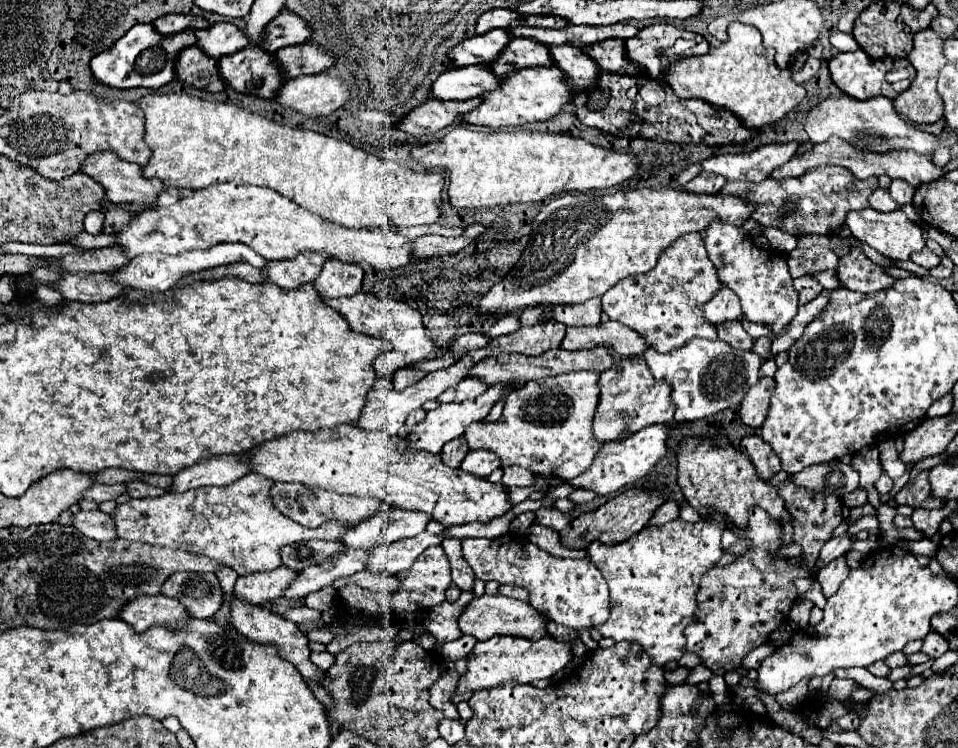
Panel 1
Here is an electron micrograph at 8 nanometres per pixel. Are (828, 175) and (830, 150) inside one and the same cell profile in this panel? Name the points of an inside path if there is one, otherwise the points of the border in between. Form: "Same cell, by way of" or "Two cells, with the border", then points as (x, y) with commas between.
Two cells, with the border (770, 177), (774, 178), (774, 180), (801, 178), (807, 171), (823, 165), (843, 166), (860, 180), (878, 177)

